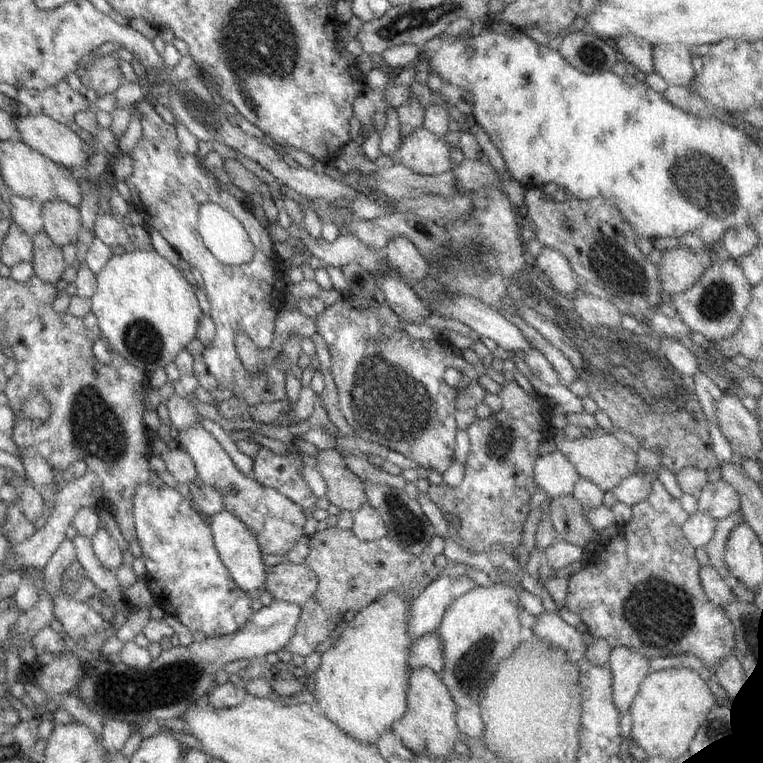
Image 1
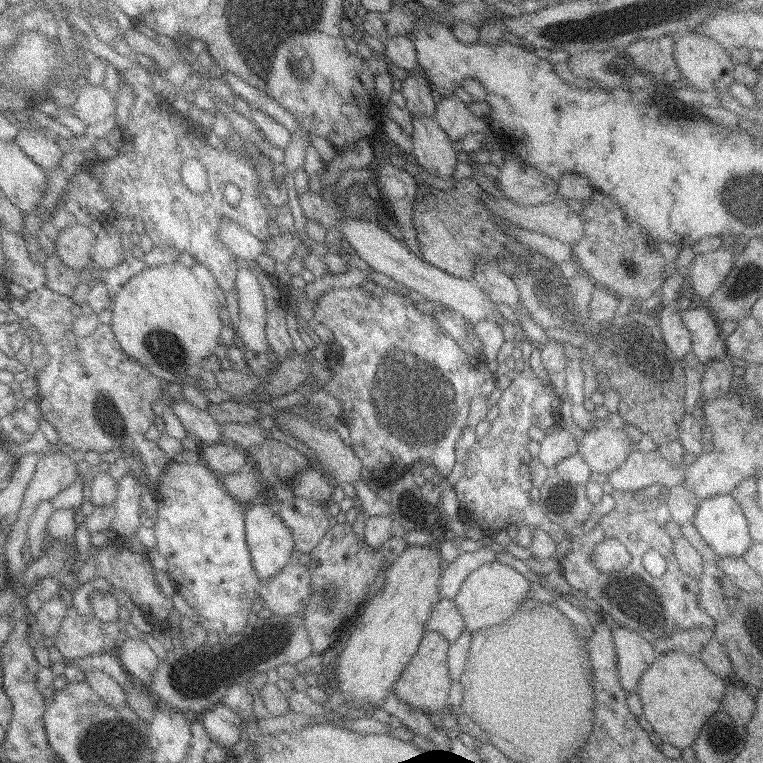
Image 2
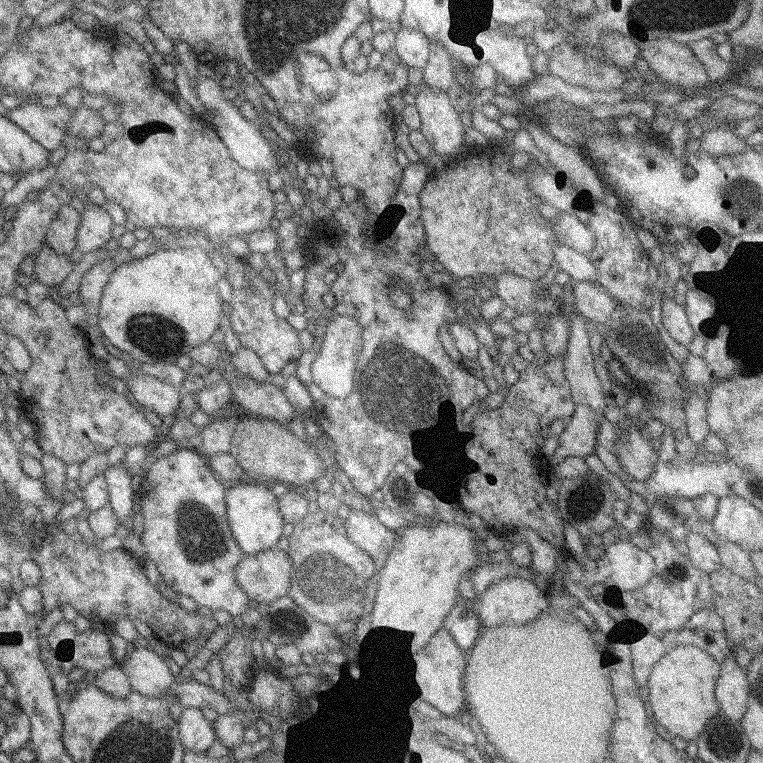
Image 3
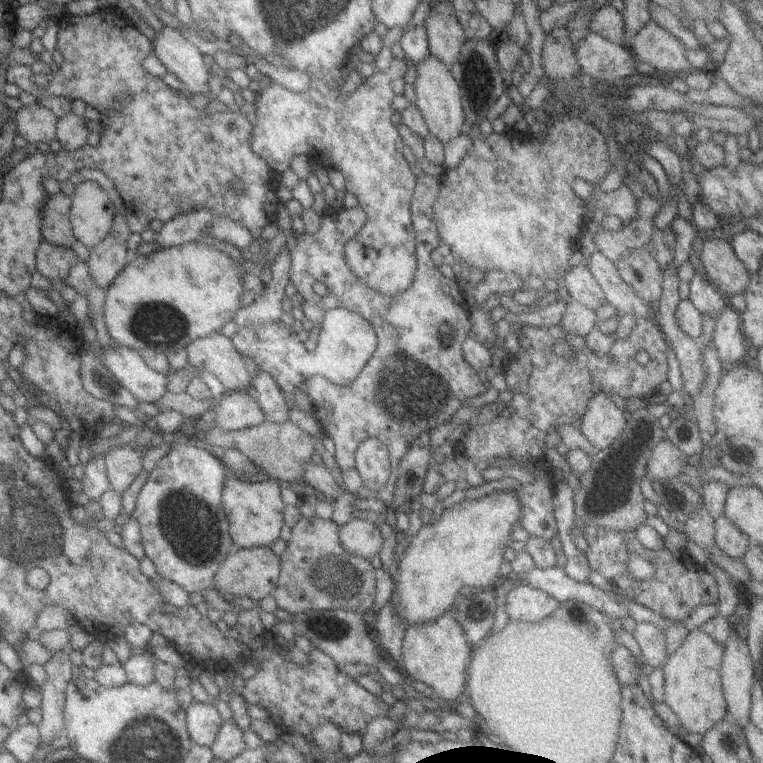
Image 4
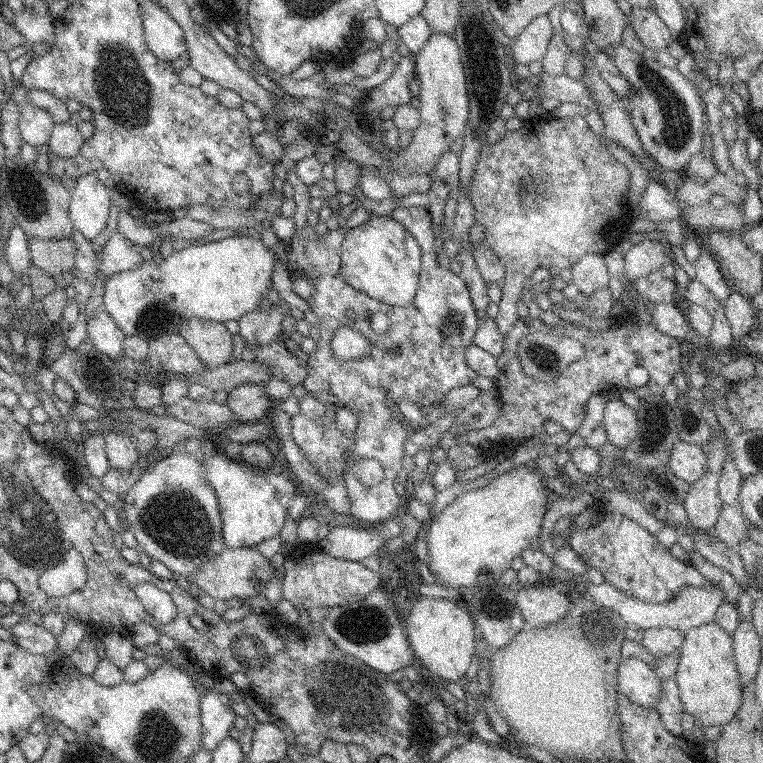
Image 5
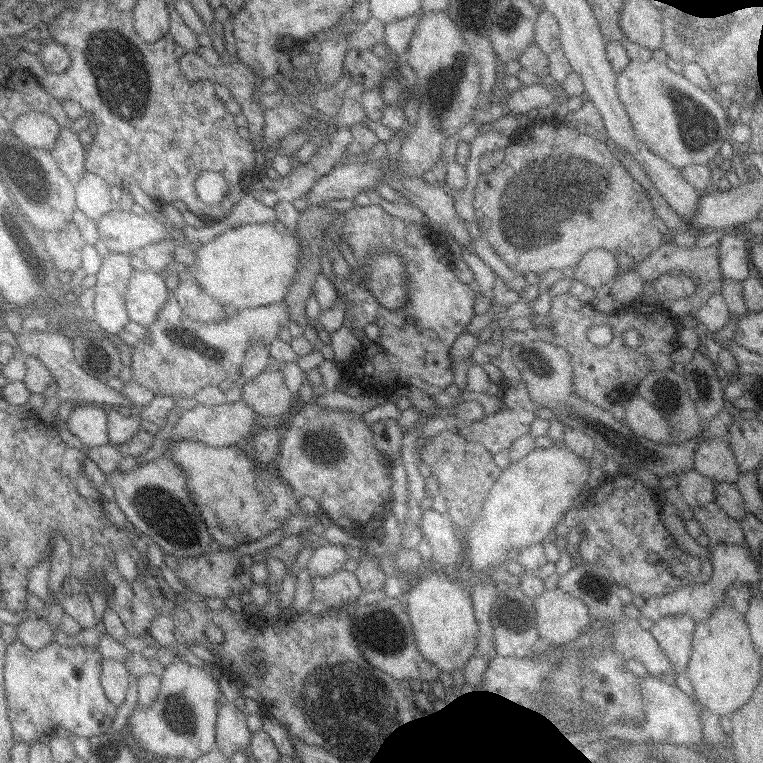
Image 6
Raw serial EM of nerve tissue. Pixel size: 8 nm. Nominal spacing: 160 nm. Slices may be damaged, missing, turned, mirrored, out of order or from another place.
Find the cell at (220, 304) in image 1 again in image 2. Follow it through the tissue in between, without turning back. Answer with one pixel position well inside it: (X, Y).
(145, 181)

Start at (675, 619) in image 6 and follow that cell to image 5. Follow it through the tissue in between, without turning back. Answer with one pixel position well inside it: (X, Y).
(660, 642)

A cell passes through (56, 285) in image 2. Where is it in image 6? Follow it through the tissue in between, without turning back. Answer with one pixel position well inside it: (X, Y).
(63, 248)

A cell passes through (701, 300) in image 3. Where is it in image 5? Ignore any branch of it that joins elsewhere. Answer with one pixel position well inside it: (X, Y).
(708, 272)

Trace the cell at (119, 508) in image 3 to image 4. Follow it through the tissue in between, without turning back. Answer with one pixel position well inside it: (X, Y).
(123, 464)

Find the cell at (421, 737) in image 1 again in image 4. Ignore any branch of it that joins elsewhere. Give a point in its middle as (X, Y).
(436, 654)

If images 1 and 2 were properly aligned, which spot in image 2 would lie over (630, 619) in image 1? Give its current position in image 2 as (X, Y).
(620, 607)

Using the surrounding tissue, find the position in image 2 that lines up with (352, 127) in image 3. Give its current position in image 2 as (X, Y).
(348, 121)

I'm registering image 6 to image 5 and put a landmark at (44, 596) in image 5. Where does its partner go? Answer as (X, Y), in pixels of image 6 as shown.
(52, 589)

